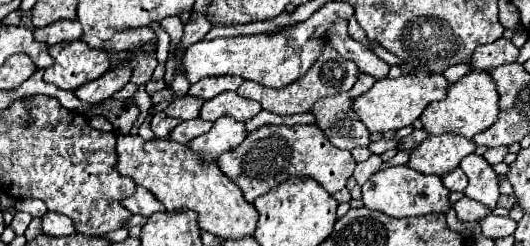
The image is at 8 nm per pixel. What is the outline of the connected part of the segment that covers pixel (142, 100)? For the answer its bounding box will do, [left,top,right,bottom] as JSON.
[131,85,151,136]

